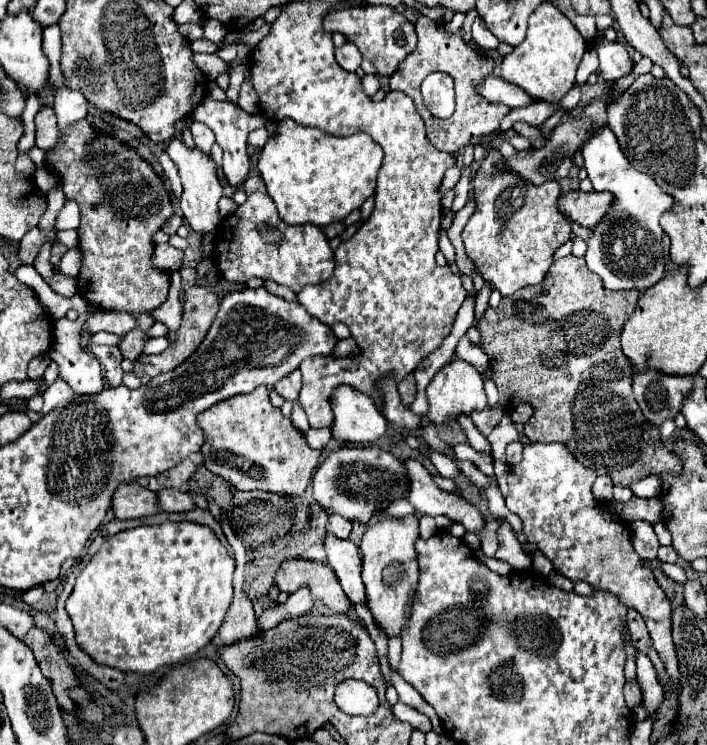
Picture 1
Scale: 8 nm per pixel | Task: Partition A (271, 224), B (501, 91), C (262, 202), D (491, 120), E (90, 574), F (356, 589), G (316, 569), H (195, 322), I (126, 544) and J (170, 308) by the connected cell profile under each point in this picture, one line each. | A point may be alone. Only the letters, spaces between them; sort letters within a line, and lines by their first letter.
A C
B
D
E I
F
G
H
J

